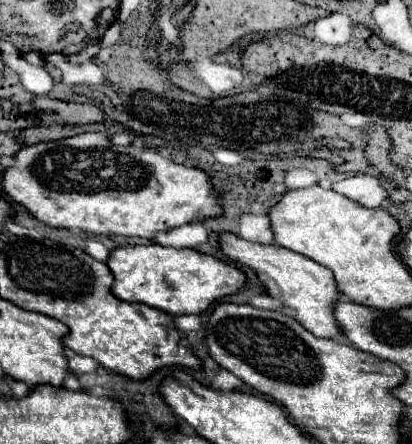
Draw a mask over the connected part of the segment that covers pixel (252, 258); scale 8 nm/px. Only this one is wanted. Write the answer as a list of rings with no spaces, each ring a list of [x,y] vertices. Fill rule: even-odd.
[[[231,233],[221,235],[221,251],[229,259],[251,267],[257,273],[259,281],[265,285],[267,293],[273,299],[283,303],[283,313],[291,315],[293,319],[303,323],[303,327],[307,327],[307,331],[311,331],[313,335],[325,337],[325,339],[343,337],[339,323],[333,317],[335,301],[339,299],[339,287],[335,283],[333,273],[327,267],[315,263],[313,259],[305,259],[303,255],[293,253],[285,247],[251,243],[237,235],[231,235]]]

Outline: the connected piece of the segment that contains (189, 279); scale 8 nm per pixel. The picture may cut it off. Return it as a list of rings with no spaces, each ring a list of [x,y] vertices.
[[[159,243],[117,247],[111,251],[107,267],[115,275],[113,293],[119,299],[145,303],[171,315],[205,313],[211,303],[241,291],[247,283],[247,275],[231,263],[219,261],[195,249],[175,249]]]

